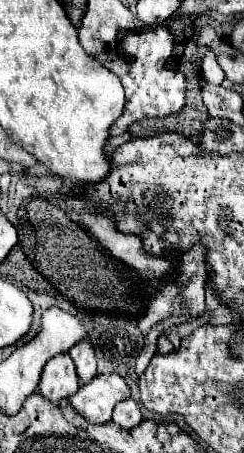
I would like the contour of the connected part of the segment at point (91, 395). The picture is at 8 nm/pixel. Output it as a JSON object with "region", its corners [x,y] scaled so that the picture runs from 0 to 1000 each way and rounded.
{"region":[[[455,823],[455,828],[389,828],[381,841],[324,854],[324,863],[283,876],[291,898],[348,921],[365,934],[439,934],[455,929],[455,912],[471,890],[529,876],[520,845]]]}

